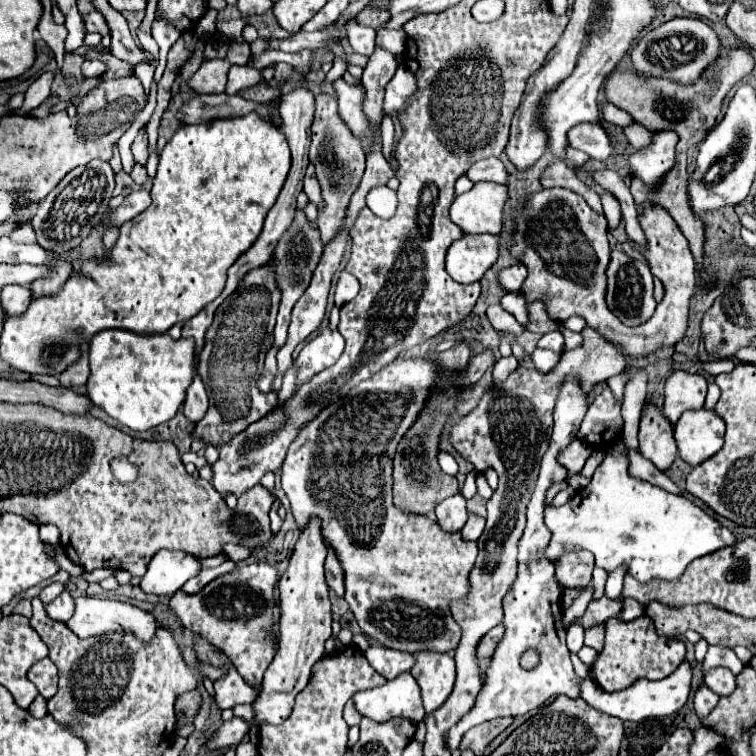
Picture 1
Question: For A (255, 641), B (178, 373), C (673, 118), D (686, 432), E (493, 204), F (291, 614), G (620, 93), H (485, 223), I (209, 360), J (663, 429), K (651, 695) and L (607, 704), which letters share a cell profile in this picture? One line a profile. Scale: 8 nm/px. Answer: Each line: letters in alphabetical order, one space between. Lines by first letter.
A
B
C G
D
E H
F
I
J
K L

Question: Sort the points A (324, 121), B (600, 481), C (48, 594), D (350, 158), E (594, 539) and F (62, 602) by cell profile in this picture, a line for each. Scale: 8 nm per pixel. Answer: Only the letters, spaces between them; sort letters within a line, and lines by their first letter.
A D
B E
C
F

